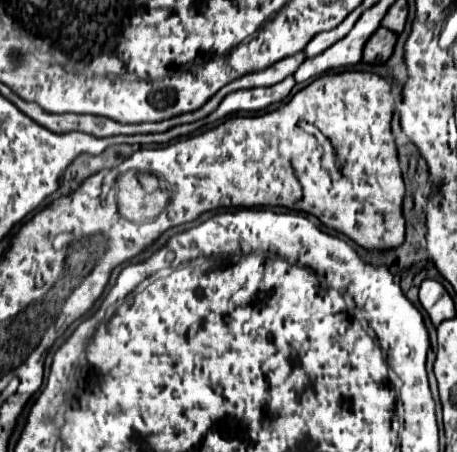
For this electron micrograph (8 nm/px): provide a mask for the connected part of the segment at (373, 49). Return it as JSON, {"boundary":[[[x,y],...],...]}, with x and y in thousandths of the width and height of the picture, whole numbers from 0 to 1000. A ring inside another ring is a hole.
{"boundary":[[[829,60],[816,82],[807,82],[807,91],[799,95],[794,108],[794,139],[842,139],[864,104],[869,77],[842,60]]]}

